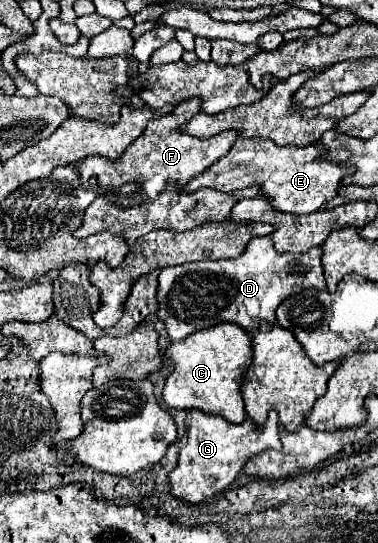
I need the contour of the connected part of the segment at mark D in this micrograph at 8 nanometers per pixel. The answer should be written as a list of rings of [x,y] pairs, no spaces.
[[[269,237],[251,239],[243,255],[223,261],[197,261],[161,269],[157,285],[159,309],[155,317],[165,323],[171,343],[187,335],[215,327],[219,323],[237,323],[247,333],[255,333],[261,321],[275,323],[277,307],[301,289],[325,289],[321,267],[321,249],[305,253],[277,253]]]

